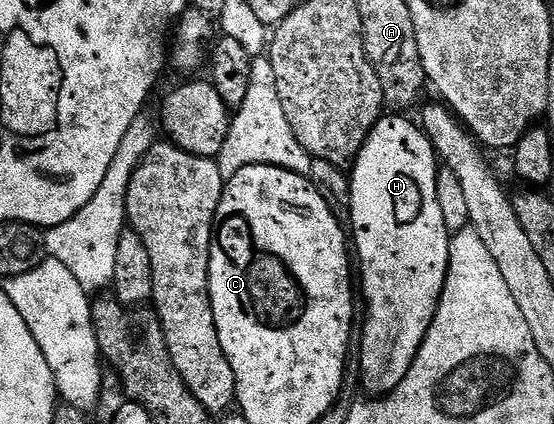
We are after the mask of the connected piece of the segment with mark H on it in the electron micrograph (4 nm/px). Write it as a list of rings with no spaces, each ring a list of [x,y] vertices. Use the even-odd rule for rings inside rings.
[[[385,114],[368,134],[360,156],[350,168],[350,239],[358,260],[358,283],[364,286],[362,299],[367,303],[360,386],[365,392],[368,390],[367,394],[372,397],[390,394],[402,383],[406,373],[410,373],[410,365],[414,365],[414,357],[424,344],[426,333],[434,321],[434,313],[448,276],[450,234],[443,221],[435,188],[438,172],[436,150],[423,130],[413,120],[412,123],[403,114]]]

